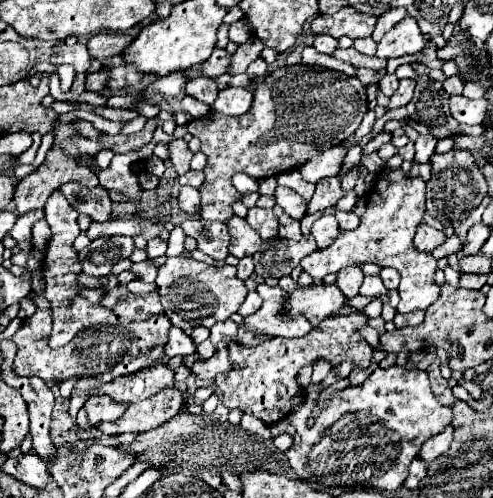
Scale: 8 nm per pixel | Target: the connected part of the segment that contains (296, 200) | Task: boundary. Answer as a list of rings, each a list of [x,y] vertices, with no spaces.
[[[278,186],[274,196],[276,196],[278,206],[282,206],[288,216],[292,216],[292,218],[296,218],[296,220],[302,220],[302,218],[306,216],[306,206],[308,206],[306,200],[304,200],[298,192],[294,192],[292,188]]]

